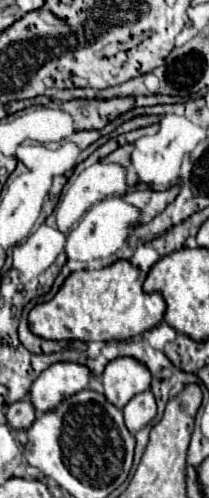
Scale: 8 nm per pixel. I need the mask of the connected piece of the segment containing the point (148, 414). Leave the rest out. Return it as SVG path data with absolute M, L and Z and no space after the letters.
M145 390L145 392L137 394L135 398L131 398L131 402L123 408L123 414L125 414L125 424L131 434L135 434L143 426L147 426L157 414L157 404L155 404L153 392Z

